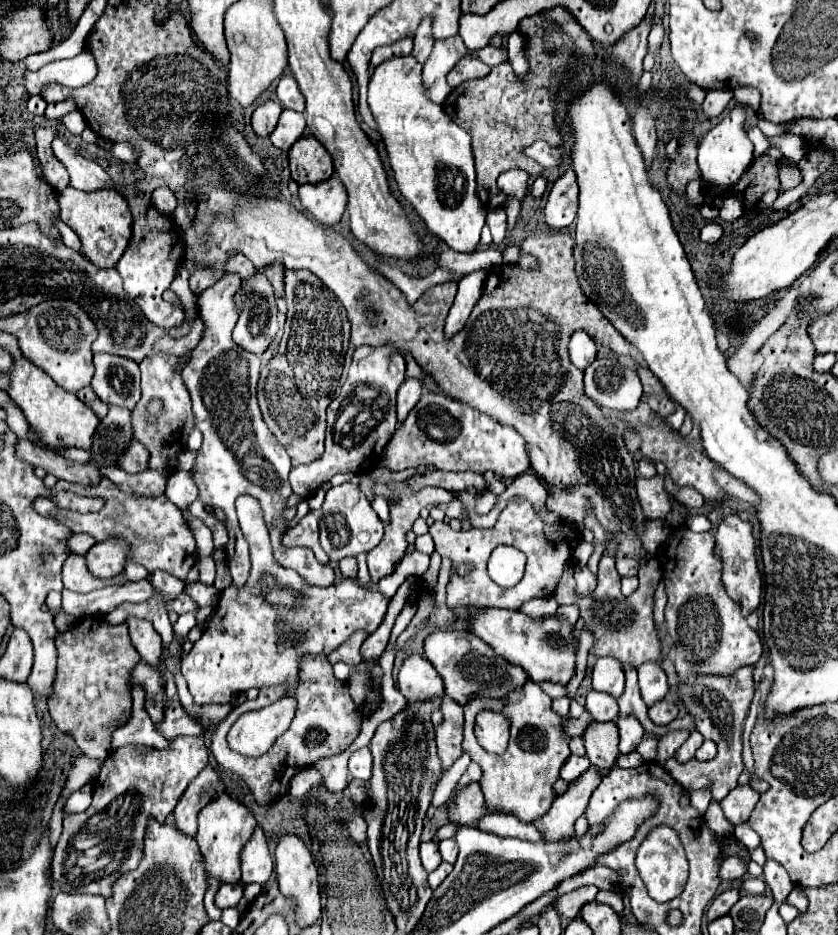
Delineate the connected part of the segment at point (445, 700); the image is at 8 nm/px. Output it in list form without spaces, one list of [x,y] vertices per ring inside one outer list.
[[[442,696],[444,722],[436,728],[436,744],[442,766],[448,768],[458,756],[462,756],[462,706],[450,696]]]

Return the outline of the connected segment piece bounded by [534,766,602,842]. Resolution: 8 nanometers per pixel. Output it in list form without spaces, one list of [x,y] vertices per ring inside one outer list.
[[[590,766],[578,780],[570,782],[566,794],[558,796],[552,808],[534,822],[534,826],[542,832],[544,840],[570,840],[574,836],[574,822],[584,814],[590,794],[602,782],[600,768]]]

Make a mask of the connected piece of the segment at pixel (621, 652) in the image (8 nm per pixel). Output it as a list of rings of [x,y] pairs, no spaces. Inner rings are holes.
[[[602,556],[600,568],[598,568],[598,586],[586,598],[578,598],[574,594],[576,582],[574,582],[572,574],[574,574],[574,565],[572,562],[568,562],[564,576],[554,592],[554,598],[558,604],[578,604],[580,606],[580,616],[586,620],[586,628],[592,630],[596,636],[596,644],[594,644],[596,656],[614,656],[622,664],[628,662],[632,666],[640,666],[646,660],[660,660],[660,642],[658,642],[654,620],[652,620],[652,596],[662,578],[660,562],[658,564],[640,564],[640,572],[638,572],[640,586],[628,598],[622,596],[622,592],[620,592],[620,574],[616,570],[616,560],[612,556]],[[632,658],[642,658],[642,660],[632,660]]]

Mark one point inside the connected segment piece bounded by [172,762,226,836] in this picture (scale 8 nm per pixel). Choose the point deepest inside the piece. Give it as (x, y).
(207, 784)

